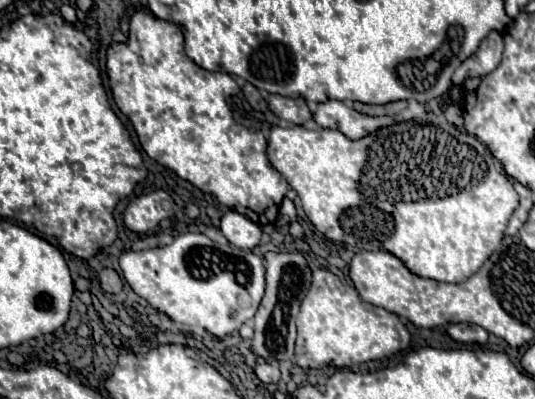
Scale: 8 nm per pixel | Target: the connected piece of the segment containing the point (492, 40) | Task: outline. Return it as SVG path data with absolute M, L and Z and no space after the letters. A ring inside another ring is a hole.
M492 31L478 47L478 51L468 57L452 75L452 83L454 85L462 85L466 79L470 77L484 77L486 73L494 71L500 63L502 57L502 35L498 31Z

